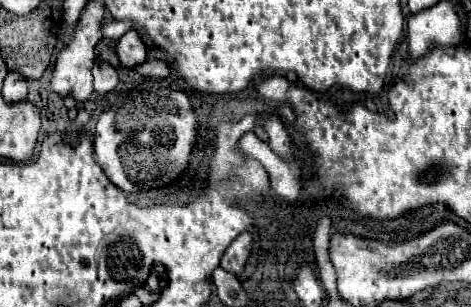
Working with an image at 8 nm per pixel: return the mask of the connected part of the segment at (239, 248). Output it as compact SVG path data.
M243 232L241 236L237 236L225 250L225 254L221 258L221 268L227 272L233 272L233 274L239 274L251 252L251 242L253 242L253 238L249 232Z

